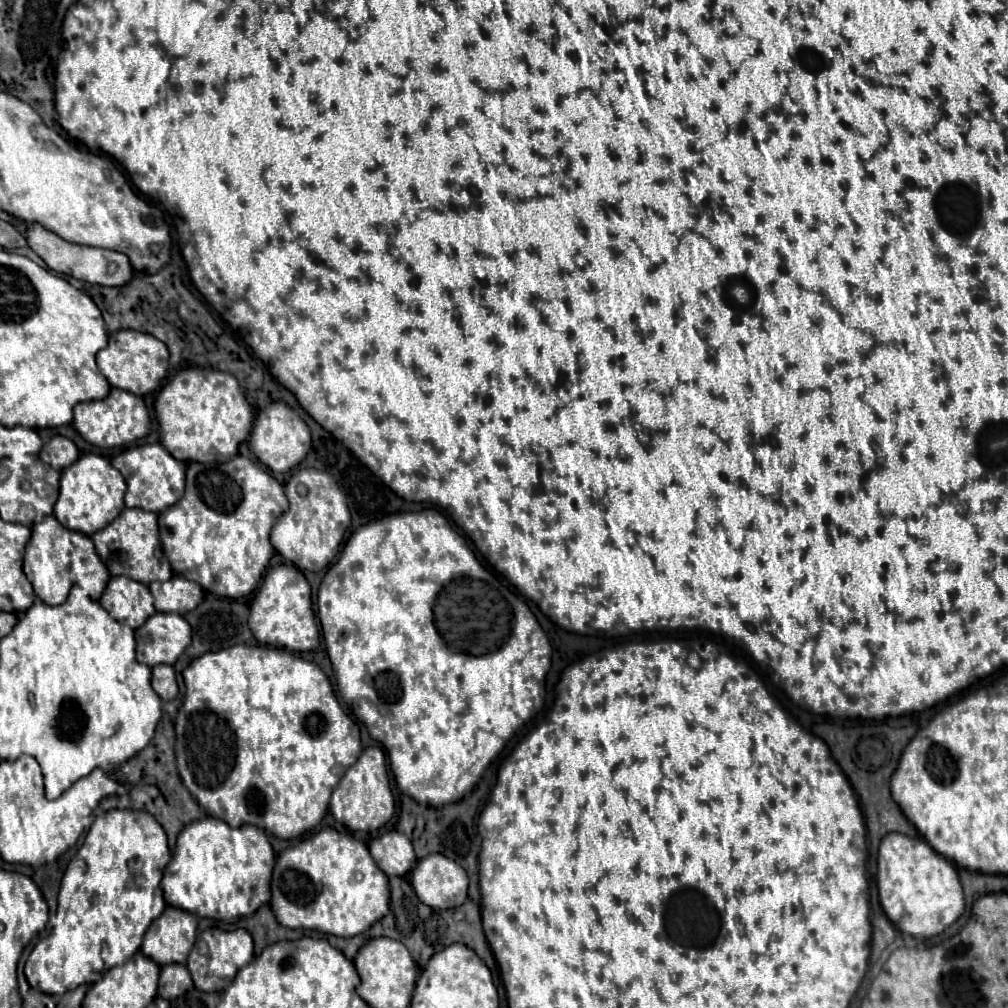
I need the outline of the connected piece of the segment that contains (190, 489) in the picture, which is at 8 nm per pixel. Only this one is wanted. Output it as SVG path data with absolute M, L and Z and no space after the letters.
M238 455L228 463L218 465L190 463L186 471L186 491L182 501L158 515L160 539L170 567L176 575L198 583L204 591L210 591L214 595L240 599L258 587L262 573L274 555L274 549L270 545L270 529L284 511L288 511L288 499L282 485L248 457Z

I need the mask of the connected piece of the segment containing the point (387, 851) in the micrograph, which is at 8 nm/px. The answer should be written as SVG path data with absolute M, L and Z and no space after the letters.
M388 831L376 837L368 847L372 859L388 877L404 877L416 865L416 855L410 839L398 831Z

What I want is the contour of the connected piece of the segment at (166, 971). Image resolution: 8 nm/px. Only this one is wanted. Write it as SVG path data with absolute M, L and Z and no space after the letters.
M172 963L164 965L160 971L160 985L158 985L158 995L164 999L176 999L178 995L186 993L192 989L192 979L190 973L184 965Z

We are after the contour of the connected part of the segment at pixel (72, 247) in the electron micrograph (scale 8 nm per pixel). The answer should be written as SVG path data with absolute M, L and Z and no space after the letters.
M38 223L28 225L26 229L26 241L30 245L30 249L56 273L62 275L70 275L82 281L88 281L92 285L124 285L124 281L132 279L132 267L128 263L128 257L118 253L118 251L110 251L110 249L98 249L98 247L86 247L86 245L76 245L76 243L68 243L62 237L58 237L56 233L40 227Z

